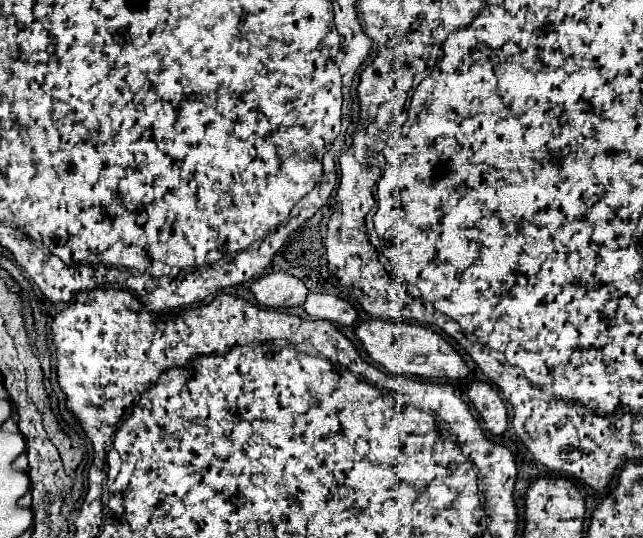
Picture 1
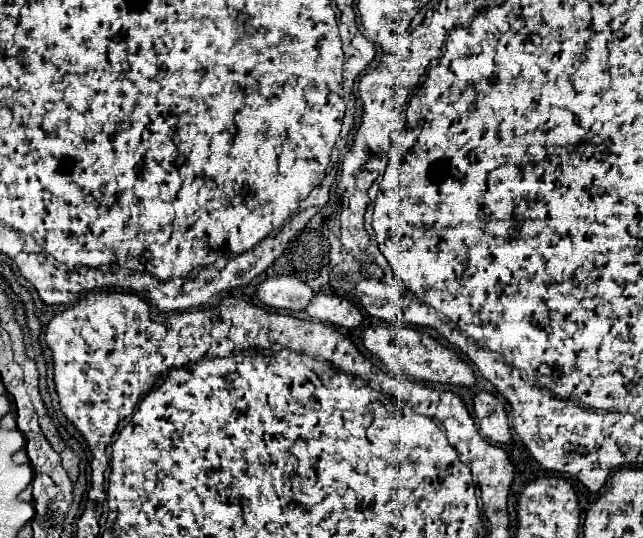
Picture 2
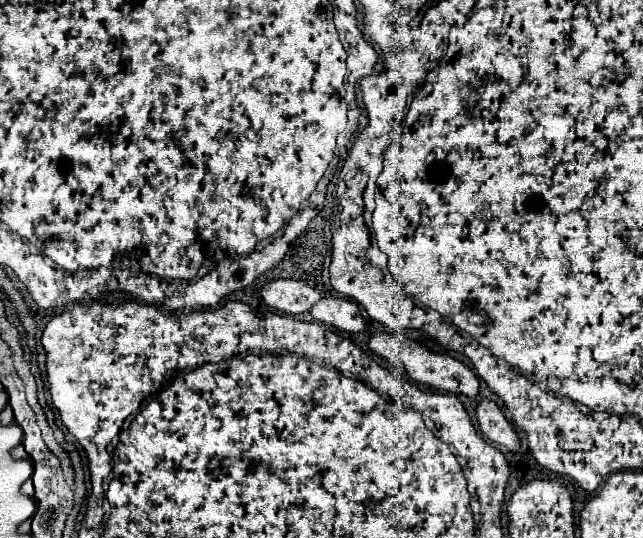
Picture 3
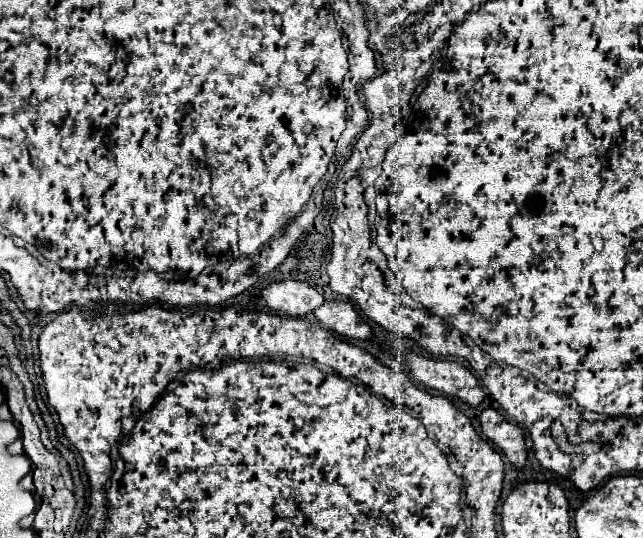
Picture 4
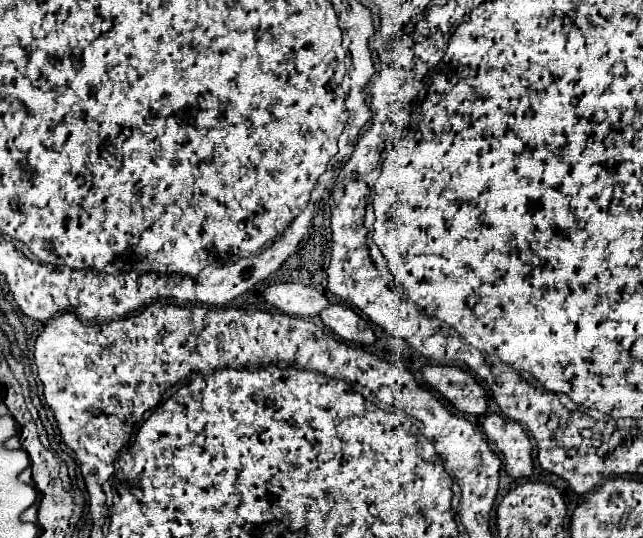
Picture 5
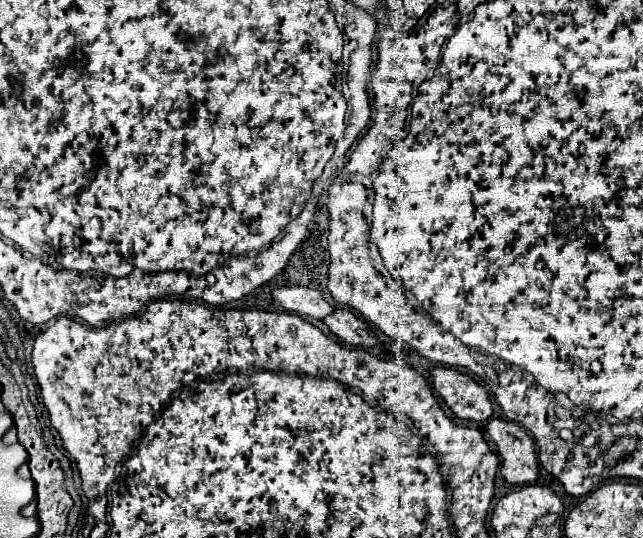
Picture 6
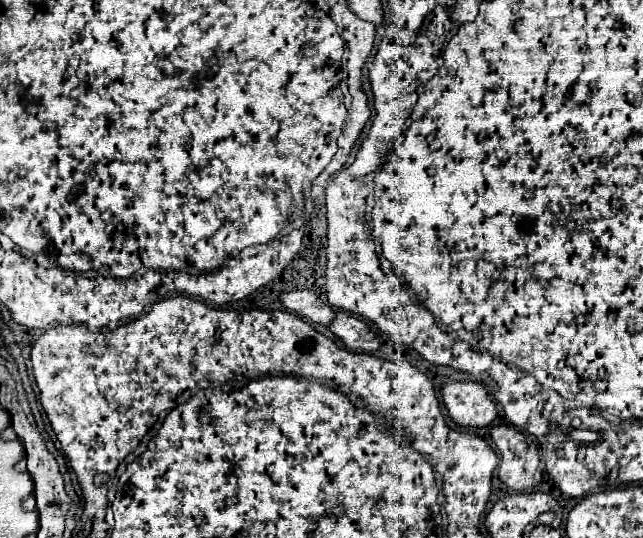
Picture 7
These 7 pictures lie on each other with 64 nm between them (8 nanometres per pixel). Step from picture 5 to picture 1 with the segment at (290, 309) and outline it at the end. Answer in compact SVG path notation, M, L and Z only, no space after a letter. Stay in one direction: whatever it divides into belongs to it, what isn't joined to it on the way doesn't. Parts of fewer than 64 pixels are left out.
M270 272L270 274L260 276L252 284L252 292L256 300L268 308L302 306L308 294L302 280L286 272Z

